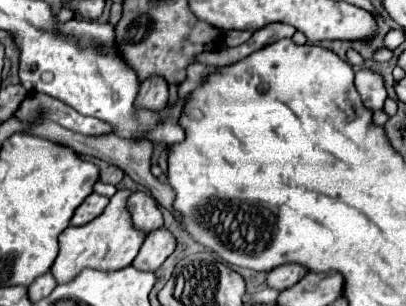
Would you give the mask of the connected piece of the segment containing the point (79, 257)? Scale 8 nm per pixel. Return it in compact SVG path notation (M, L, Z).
M117 190L117 194L111 198L111 202L107 204L107 208L103 210L101 216L97 216L95 220L91 220L85 226L69 226L61 236L59 236L59 256L51 268L55 280L59 284L69 282L73 276L77 276L77 272L81 272L83 268L101 268L101 270L117 270L117 268L125 268L129 266L143 240L145 240L145 232L137 230L133 226L131 214L127 212L127 200L133 194L133 190Z

